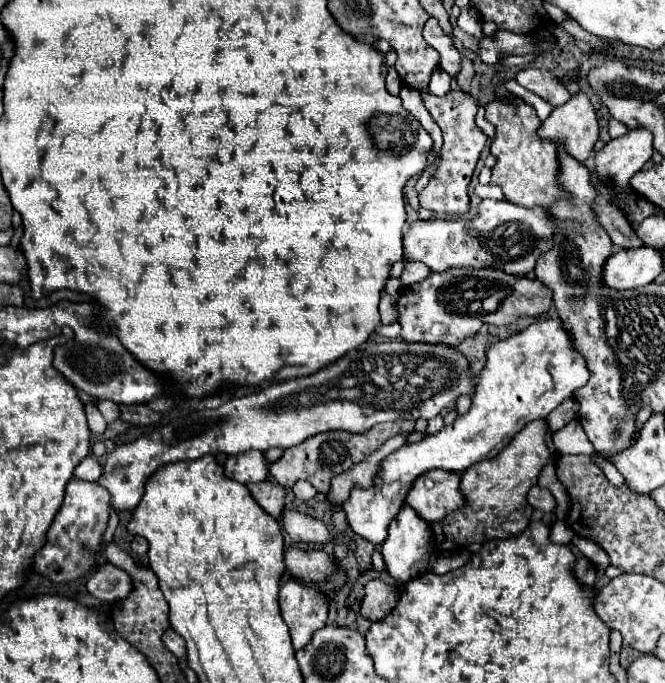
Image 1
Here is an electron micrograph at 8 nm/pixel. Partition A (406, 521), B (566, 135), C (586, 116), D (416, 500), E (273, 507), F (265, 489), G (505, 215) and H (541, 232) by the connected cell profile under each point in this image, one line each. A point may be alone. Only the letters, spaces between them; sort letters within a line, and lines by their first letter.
A
B C
D
E F
G H

